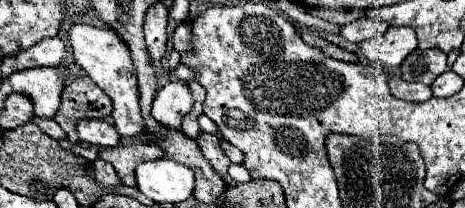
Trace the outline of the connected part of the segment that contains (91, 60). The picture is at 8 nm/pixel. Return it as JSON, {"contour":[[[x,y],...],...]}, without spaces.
{"contour":[[[75,23],[67,31],[67,39],[75,57],[75,63],[79,63],[87,75],[109,95],[113,103],[111,117],[115,121],[115,129],[119,131],[121,137],[135,137],[143,133],[143,121],[141,121],[141,111],[139,111],[139,101],[137,101],[137,79],[135,79],[135,69],[129,57],[127,45],[109,29],[99,29],[91,27],[85,23]]]}

